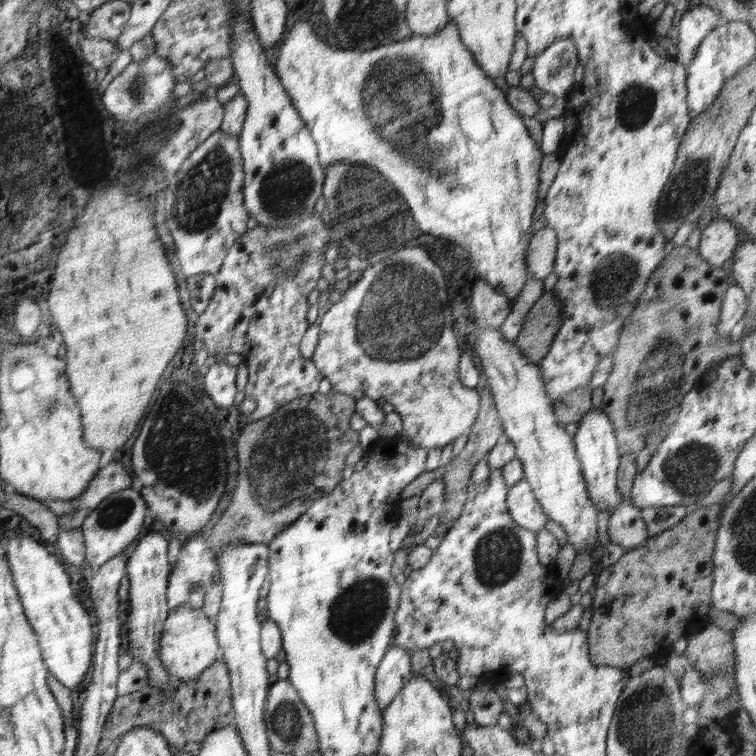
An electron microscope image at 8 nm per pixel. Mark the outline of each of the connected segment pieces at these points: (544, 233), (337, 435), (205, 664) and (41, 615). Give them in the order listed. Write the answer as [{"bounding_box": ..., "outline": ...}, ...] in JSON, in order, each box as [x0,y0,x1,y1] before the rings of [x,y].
[{"bounding_box":[526,226,558,280],"outline":[[[545,226],[528,240],[526,267],[528,267],[528,273],[532,275],[532,278],[540,280],[552,273],[557,246],[558,235],[552,227]]]},{"bounding_box":[206,389,359,556],"outline":[[[331,389],[330,392],[326,392],[326,394],[308,394],[292,402],[288,402],[288,404],[280,407],[273,414],[248,424],[248,426],[242,430],[242,436],[240,436],[240,440],[238,440],[238,464],[240,464],[240,470],[238,470],[238,482],[236,482],[236,490],[234,490],[234,496],[232,496],[232,502],[230,502],[230,506],[226,508],[226,514],[222,514],[221,519],[215,524],[212,534],[206,538],[206,543],[208,543],[208,547],[212,549],[214,556],[218,556],[218,551],[222,549],[223,542],[228,542],[228,539],[230,539],[232,535],[246,543],[262,543],[267,545],[272,541],[273,537],[278,536],[278,533],[282,532],[282,529],[290,527],[298,517],[302,516],[303,512],[306,512],[315,501],[318,501],[318,498],[329,494],[337,486],[342,480],[342,471],[346,466],[346,456],[352,452],[354,446],[359,442],[359,433],[350,428],[352,416],[358,409],[357,406],[358,403],[352,396]]]},{"bounding_box":[158,604,219,682],"outline":[[[184,604],[169,611],[158,649],[158,658],[162,660],[168,674],[178,676],[180,682],[198,677],[219,657],[219,648],[215,624],[209,620],[202,608],[195,609],[189,604]]]},{"bounding_box":[5,532,92,690],"outline":[[[20,532],[5,541],[6,557],[12,571],[12,580],[18,591],[24,614],[33,632],[50,675],[73,690],[85,678],[92,665],[92,624],[86,609],[72,590],[60,556],[49,547],[36,541],[30,534]]]}]

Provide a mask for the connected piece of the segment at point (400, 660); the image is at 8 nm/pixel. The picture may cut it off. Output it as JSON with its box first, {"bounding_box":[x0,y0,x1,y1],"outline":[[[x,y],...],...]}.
{"bounding_box":[374,645,412,712],"outline":[[[392,645],[382,657],[374,676],[374,697],[382,712],[412,676],[411,664],[411,653],[398,645]]]}

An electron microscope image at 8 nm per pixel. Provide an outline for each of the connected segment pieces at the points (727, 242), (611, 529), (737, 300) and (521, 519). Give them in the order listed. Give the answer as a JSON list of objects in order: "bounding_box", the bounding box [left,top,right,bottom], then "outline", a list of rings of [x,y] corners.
[{"bounding_box":[698,218,740,267],"outline":[[[714,218],[704,226],[698,251],[706,262],[721,267],[733,256],[740,240],[732,222],[728,219]]]},{"bounding_box":[607,503,650,550],"outline":[[[630,503],[622,504],[614,510],[614,514],[610,514],[607,533],[612,543],[620,544],[625,550],[640,546],[650,537],[642,519],[642,511]]]},{"bounding_box":[716,284,748,335],"outline":[[[738,284],[728,288],[726,294],[724,294],[724,298],[722,298],[716,335],[730,333],[734,325],[743,317],[744,312],[746,312],[746,306],[748,306],[748,301],[746,301],[744,289]]]},{"bounding_box":[506,479,548,533],"outline":[[[526,479],[509,488],[506,505],[508,514],[518,526],[535,533],[546,528],[548,517],[544,515],[543,507],[536,501],[530,483]]]}]

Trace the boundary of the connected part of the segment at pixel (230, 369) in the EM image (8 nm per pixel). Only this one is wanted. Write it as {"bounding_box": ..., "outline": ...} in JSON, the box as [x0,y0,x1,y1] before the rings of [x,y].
{"bounding_box":[204,364,237,407],"outline":[[[212,364],[204,376],[205,391],[217,406],[230,407],[233,405],[237,390],[237,367],[230,364]]]}

